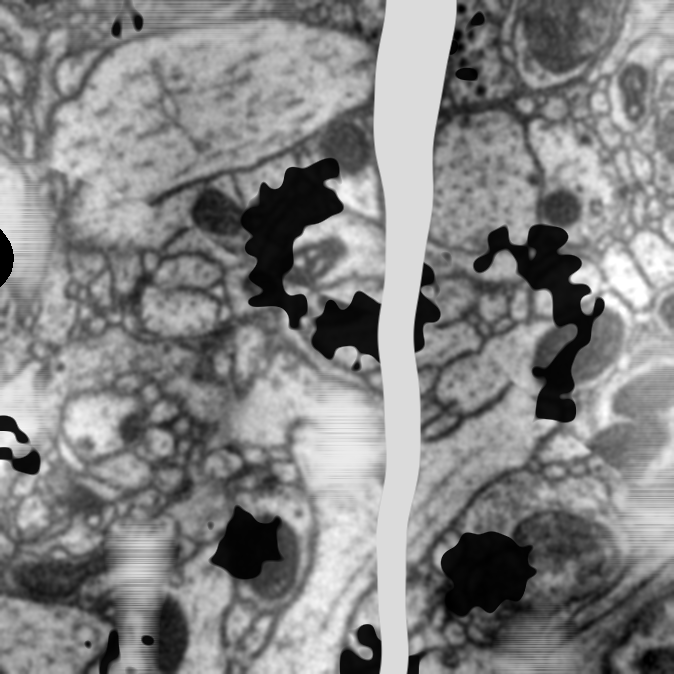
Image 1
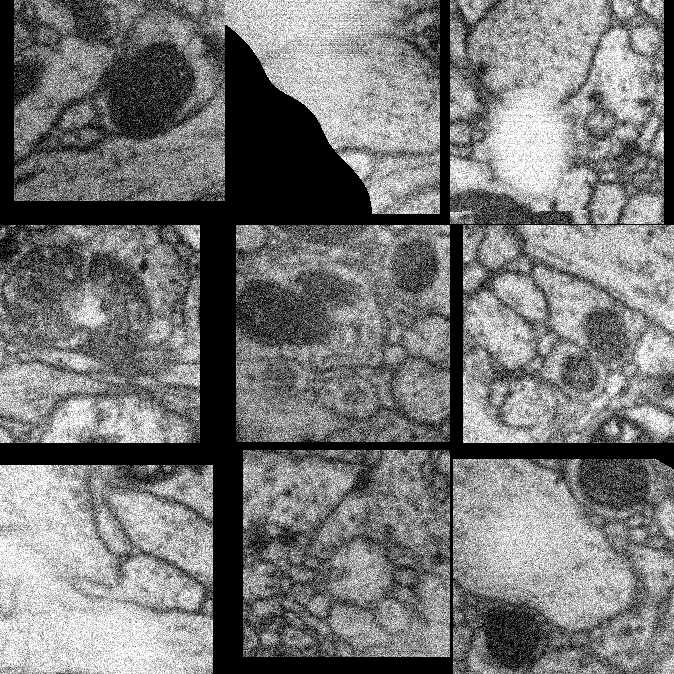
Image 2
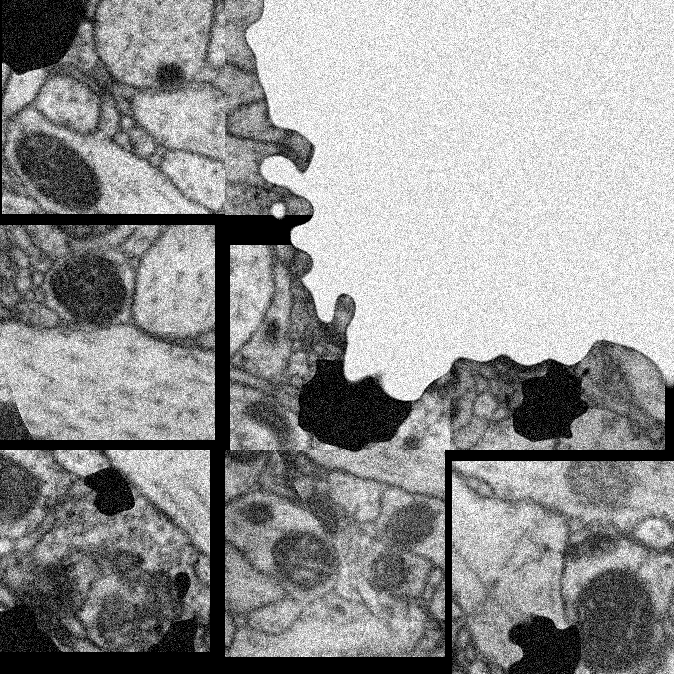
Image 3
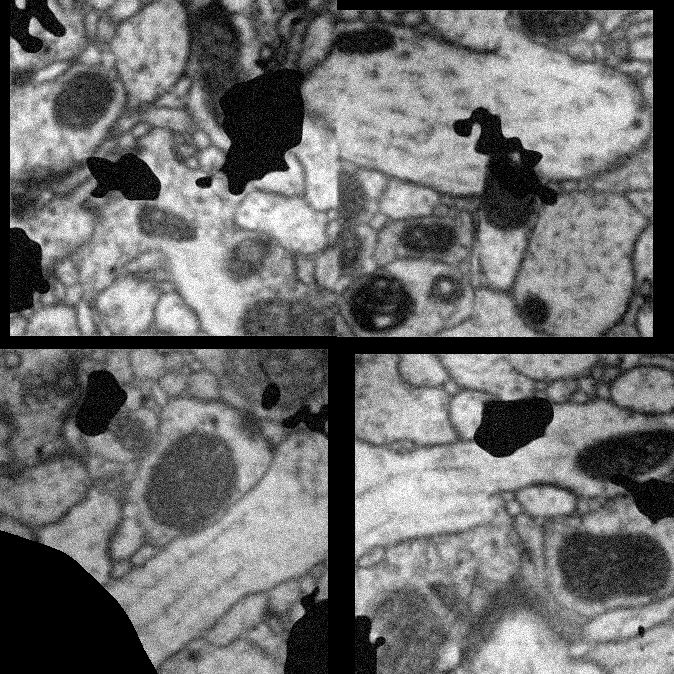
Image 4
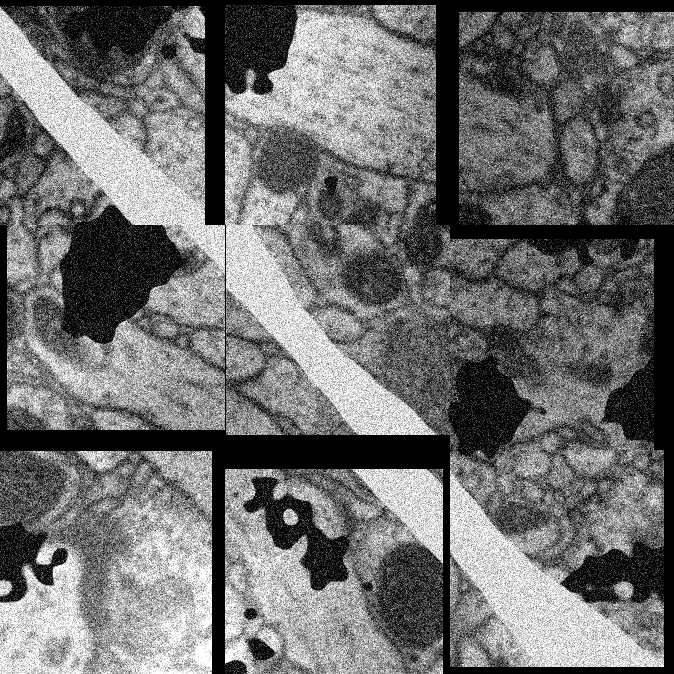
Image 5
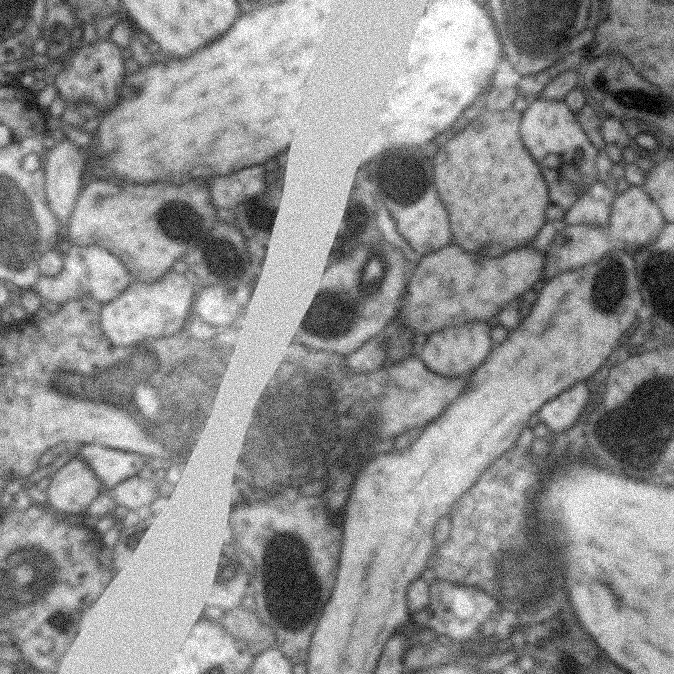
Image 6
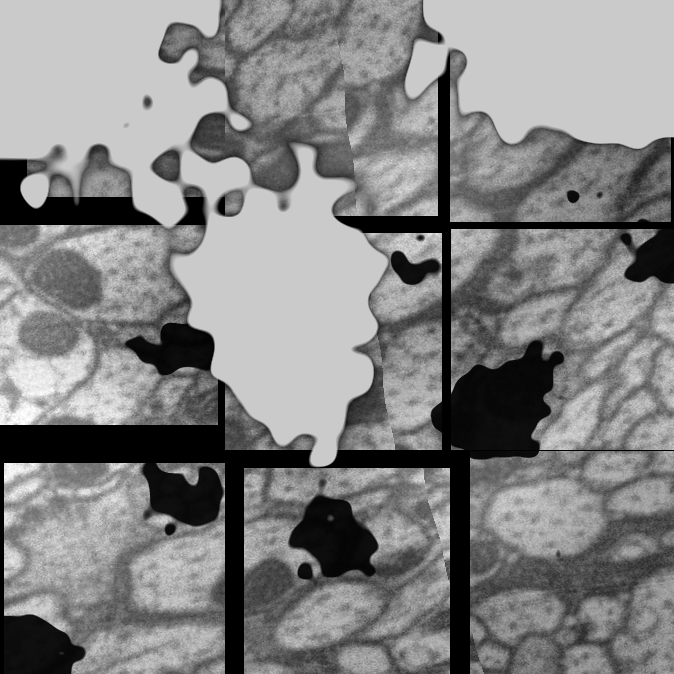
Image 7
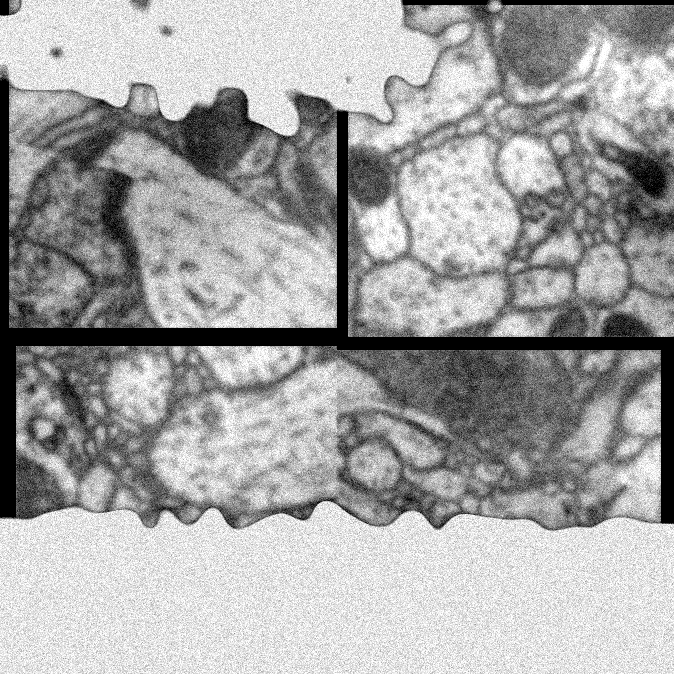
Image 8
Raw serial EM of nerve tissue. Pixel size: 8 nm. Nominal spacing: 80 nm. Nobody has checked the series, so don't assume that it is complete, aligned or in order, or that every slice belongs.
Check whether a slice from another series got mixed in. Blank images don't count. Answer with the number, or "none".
7

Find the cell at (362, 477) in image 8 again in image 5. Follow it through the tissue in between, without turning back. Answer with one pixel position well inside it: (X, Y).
(587, 450)

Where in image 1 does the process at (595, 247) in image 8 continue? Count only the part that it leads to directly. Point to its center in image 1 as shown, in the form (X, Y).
(654, 254)

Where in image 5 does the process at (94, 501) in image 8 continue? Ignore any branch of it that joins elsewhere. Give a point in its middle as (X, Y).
(577, 143)

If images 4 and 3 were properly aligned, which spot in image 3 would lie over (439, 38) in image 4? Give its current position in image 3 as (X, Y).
(187, 350)

